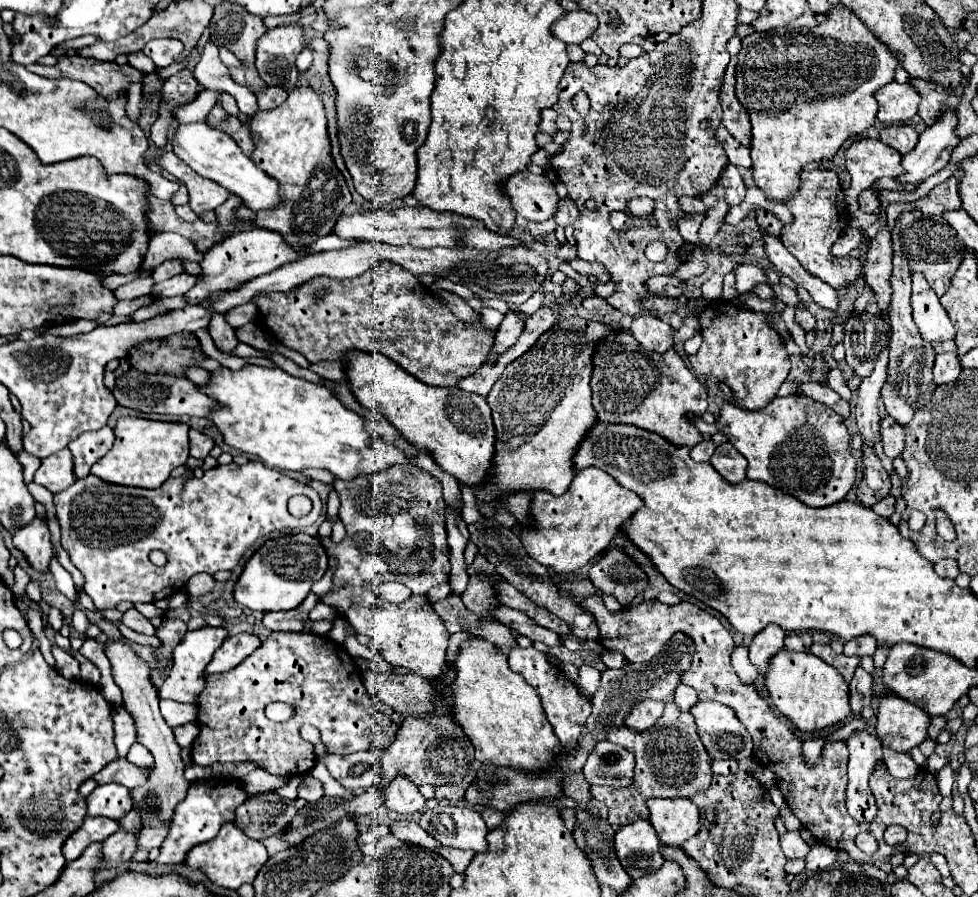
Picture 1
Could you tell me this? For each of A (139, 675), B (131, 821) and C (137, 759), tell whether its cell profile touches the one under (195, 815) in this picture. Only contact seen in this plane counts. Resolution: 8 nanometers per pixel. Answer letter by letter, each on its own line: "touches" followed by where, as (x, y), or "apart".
A: touches (178, 804)
B: apart
C: apart

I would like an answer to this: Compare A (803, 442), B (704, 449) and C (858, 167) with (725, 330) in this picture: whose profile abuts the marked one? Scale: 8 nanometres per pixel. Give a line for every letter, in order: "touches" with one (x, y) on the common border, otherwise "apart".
A: touches (753, 410)
B: apart
C: apart

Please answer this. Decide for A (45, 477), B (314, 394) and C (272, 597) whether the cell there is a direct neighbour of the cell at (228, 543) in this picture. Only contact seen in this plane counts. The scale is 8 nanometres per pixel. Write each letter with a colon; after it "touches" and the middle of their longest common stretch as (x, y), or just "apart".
A: touches (66, 488)
B: touches (271, 467)
C: touches (280, 533)

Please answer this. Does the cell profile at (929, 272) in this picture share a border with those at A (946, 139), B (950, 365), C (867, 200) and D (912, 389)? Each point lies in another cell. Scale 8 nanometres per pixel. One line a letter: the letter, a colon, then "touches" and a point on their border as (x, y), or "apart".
A: apart
B: apart
C: apart
D: touches (901, 247)

